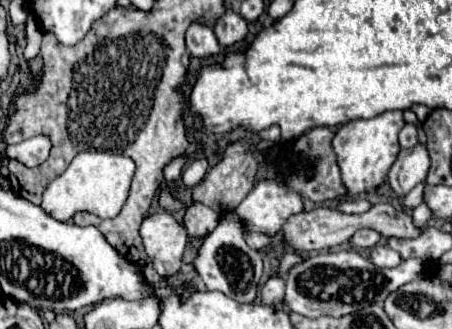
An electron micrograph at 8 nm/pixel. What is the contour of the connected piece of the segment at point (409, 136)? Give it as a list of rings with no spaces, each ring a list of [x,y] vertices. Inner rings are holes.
[[[405,123],[405,127],[403,127],[401,133],[399,133],[399,145],[401,145],[403,149],[417,145],[417,125]]]

